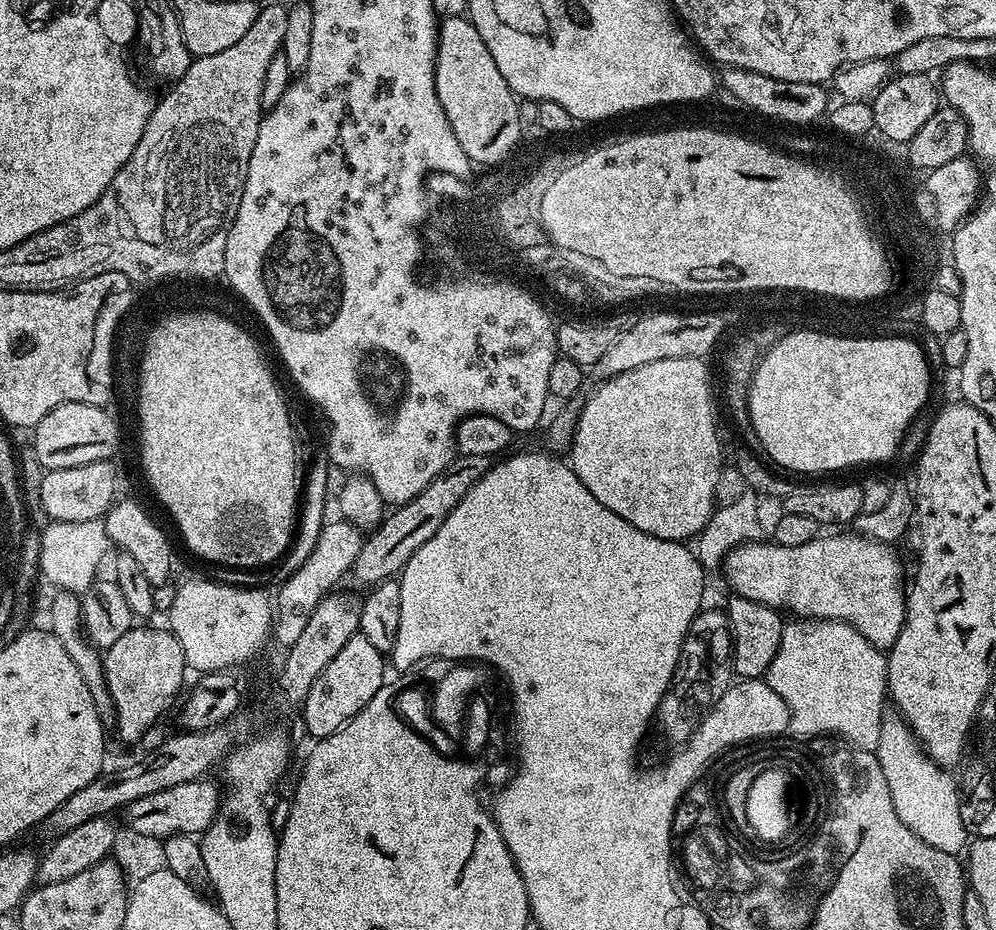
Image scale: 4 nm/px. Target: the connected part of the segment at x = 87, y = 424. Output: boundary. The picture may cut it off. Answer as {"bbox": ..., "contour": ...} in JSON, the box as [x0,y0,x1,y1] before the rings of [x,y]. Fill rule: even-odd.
{"bbox":[32,403,118,471],"contour":[[[63,403],[39,420],[32,435],[32,454],[47,471],[66,469],[109,459],[118,442],[118,428],[108,410],[88,403]]]}

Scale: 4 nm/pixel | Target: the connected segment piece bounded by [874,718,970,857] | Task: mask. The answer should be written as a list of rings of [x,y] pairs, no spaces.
[[[885,719],[878,746],[874,750],[886,782],[894,798],[898,816],[922,842],[930,842],[934,850],[946,850],[946,854],[959,857],[969,847],[970,837],[962,822],[962,792],[958,780],[951,776],[947,767],[934,763],[920,745],[912,729],[903,719]]]

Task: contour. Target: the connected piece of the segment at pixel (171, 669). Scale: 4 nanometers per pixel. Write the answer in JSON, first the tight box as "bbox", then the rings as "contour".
{"bbox":[103,626,186,744],"contour":[[[134,626],[129,632],[122,634],[122,638],[114,642],[114,646],[107,648],[103,657],[106,686],[110,690],[110,698],[114,702],[116,711],[115,735],[132,744],[135,740],[142,739],[159,722],[160,715],[172,703],[173,705],[177,703],[185,687],[186,665],[182,646],[167,627]]]}

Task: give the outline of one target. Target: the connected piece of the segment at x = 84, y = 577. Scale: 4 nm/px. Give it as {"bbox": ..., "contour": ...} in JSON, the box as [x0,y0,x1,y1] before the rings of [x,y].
{"bbox":[39,519,110,594],"contour":[[[103,519],[90,521],[48,522],[40,538],[39,575],[53,584],[53,589],[82,594],[98,578],[96,572],[110,549]]]}

